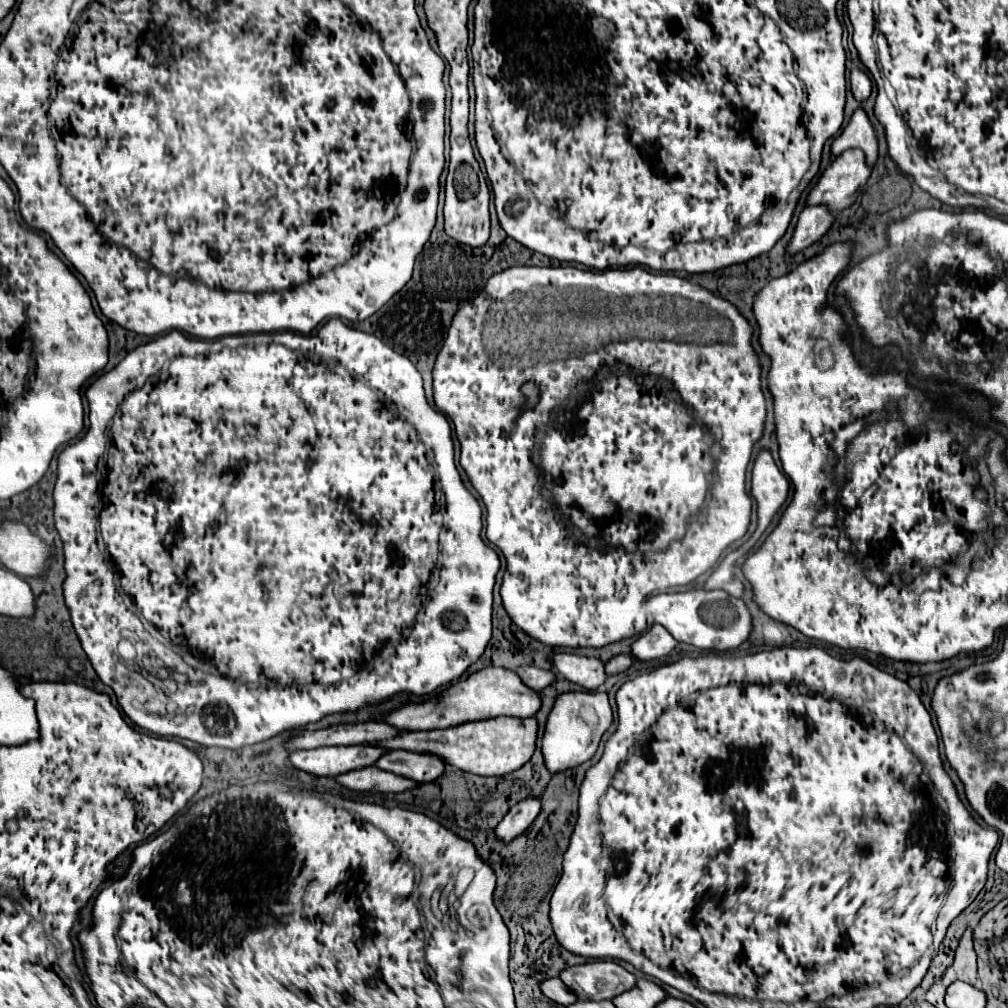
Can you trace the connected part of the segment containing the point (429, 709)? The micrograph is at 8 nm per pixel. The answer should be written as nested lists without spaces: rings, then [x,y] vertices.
[[[482,668],[480,672],[470,674],[466,680],[452,684],[448,690],[440,694],[440,698],[428,698],[424,702],[406,702],[398,710],[392,710],[380,718],[380,722],[388,722],[388,726],[400,726],[400,730],[436,730],[436,728],[452,728],[464,722],[488,720],[498,716],[516,716],[526,718],[534,716],[540,708],[540,694],[530,690],[516,672],[504,668]]]

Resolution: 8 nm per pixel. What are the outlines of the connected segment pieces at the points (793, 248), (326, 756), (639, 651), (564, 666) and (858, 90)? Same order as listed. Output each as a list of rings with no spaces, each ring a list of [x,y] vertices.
[[[808,206],[800,212],[798,224],[794,228],[792,240],[786,246],[788,254],[798,254],[804,248],[808,248],[810,244],[814,244],[816,240],[820,240],[826,230],[830,228],[834,216],[828,212],[828,208],[824,206]]]
[[[360,744],[360,746],[334,746],[334,748],[314,748],[296,750],[288,756],[296,770],[314,776],[338,776],[356,768],[372,766],[386,750]]]
[[[654,624],[650,630],[646,630],[640,638],[636,638],[630,646],[630,656],[636,660],[652,660],[666,656],[676,646],[676,640],[670,636],[668,630]]]
[[[556,652],[550,656],[550,662],[554,670],[570,680],[572,684],[584,686],[588,690],[598,688],[606,680],[604,672],[604,662],[598,658],[588,658],[588,656],[578,656],[578,654],[566,654],[566,652]]]
[[[854,68],[852,74],[850,74],[850,90],[852,90],[852,94],[854,94],[854,98],[858,102],[864,102],[870,96],[872,82],[870,82],[870,78],[862,70]]]

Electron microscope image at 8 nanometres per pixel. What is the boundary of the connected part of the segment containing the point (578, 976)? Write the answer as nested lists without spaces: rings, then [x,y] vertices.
[[[596,960],[596,962],[582,964],[582,966],[570,966],[562,970],[558,976],[568,986],[568,990],[578,994],[578,1000],[612,1000],[636,984],[634,974],[626,972],[622,966],[610,960]]]

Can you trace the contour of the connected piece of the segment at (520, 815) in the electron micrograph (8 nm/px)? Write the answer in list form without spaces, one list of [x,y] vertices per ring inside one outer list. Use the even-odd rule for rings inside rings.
[[[528,798],[520,804],[516,804],[514,808],[510,808],[510,812],[504,816],[504,820],[494,828],[496,838],[504,844],[516,840],[518,836],[522,836],[528,830],[528,826],[534,822],[538,812],[540,812],[540,800],[536,800],[536,798]]]

